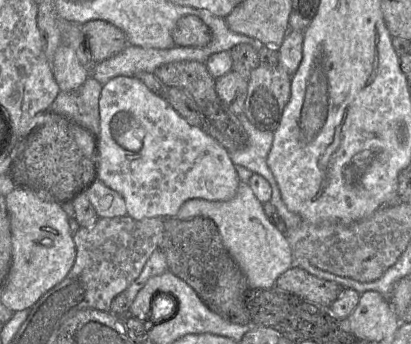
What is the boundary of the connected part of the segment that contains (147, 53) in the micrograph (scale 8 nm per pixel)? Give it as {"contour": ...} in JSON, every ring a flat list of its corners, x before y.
{"contour":[[129,45,120,53,95,63,91,70,91,77,101,85,118,76,134,76,140,72,153,73,164,64,179,61,198,61,205,63,214,50,203,48,188,48,174,46,168,49,144,48]]}

